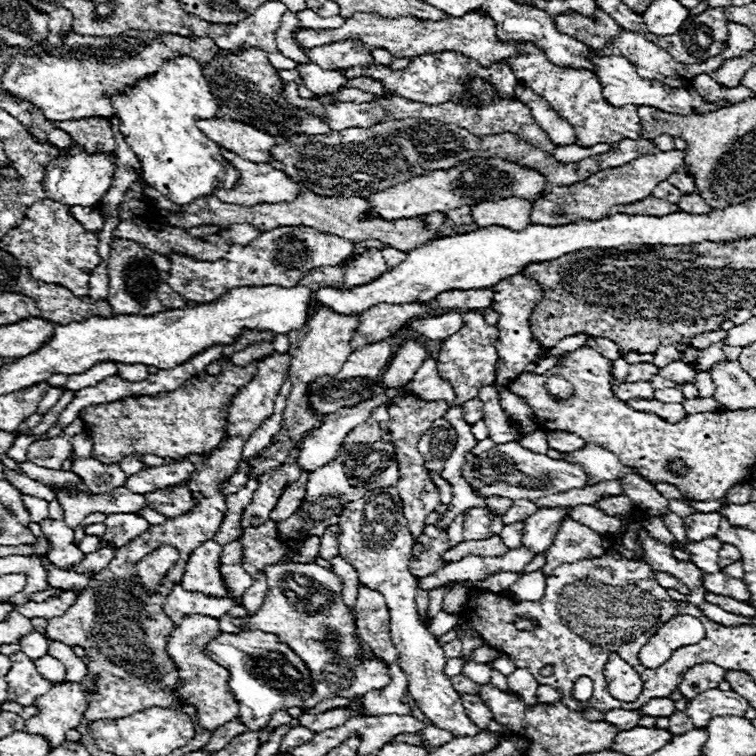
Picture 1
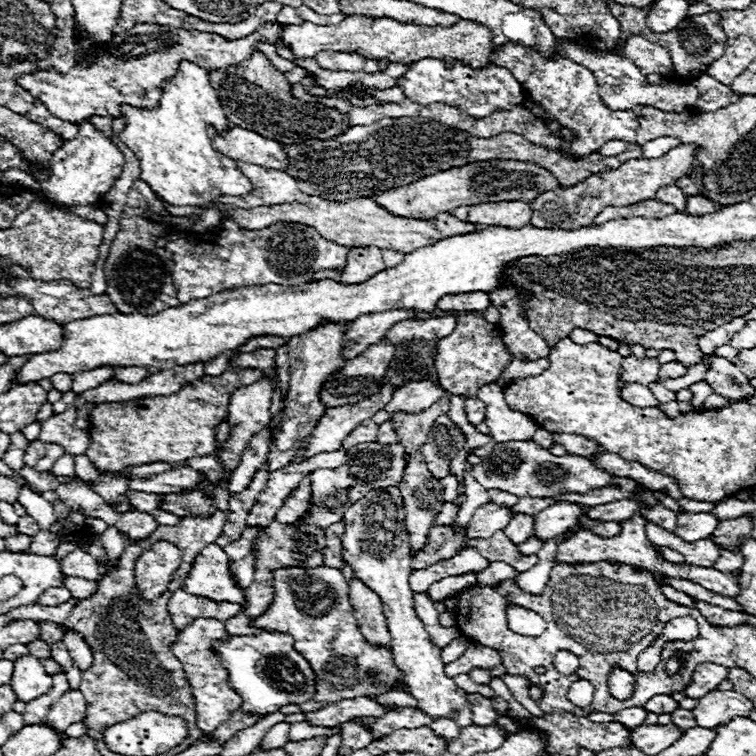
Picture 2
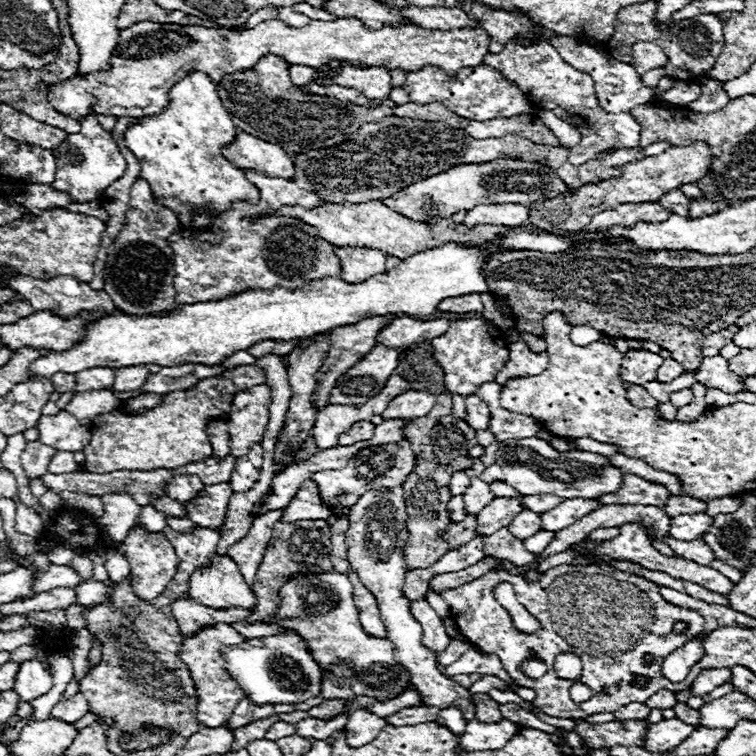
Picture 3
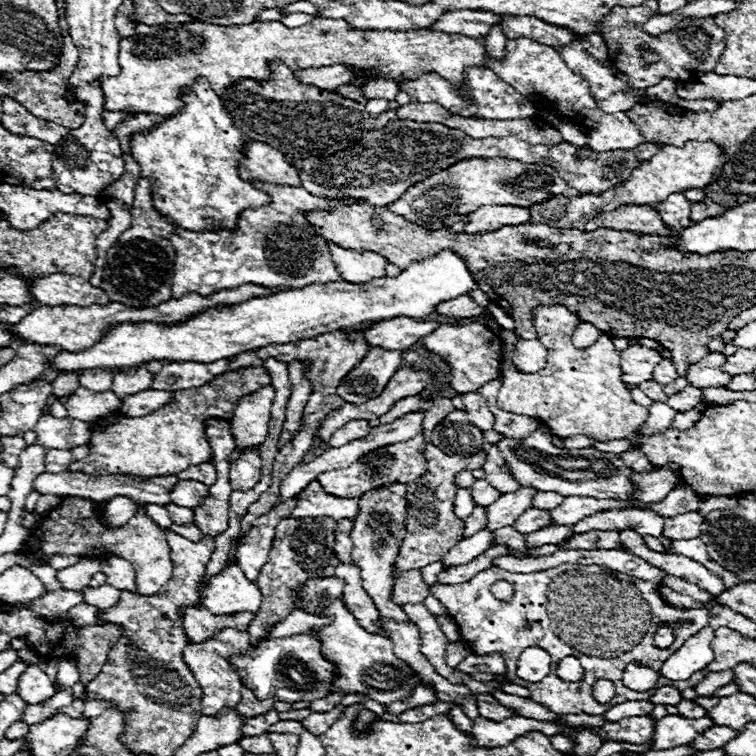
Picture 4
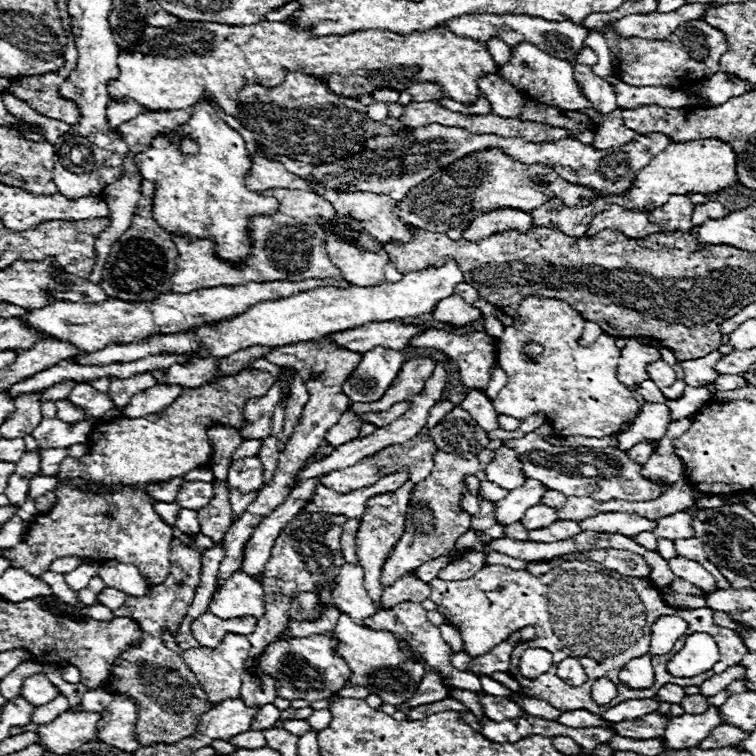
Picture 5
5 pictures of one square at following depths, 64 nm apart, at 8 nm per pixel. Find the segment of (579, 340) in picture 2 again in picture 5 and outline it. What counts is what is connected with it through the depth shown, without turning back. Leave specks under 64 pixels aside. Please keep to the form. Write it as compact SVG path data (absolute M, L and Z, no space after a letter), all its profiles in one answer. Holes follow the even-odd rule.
M586 322L586 324L584 324L584 336L580 338L580 344L582 344L582 346L586 346L586 344L594 342L594 340L596 340L600 334L602 334L602 328L600 328L598 324Z

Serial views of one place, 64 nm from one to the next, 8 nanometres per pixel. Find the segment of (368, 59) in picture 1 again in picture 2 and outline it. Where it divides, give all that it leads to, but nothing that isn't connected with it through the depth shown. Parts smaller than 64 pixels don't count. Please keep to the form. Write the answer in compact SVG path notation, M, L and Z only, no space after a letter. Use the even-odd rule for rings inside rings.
M324 52L316 56L316 62L322 68L328 70L348 70L348 72L378 72L378 64L366 58L360 58L358 54L332 54L332 52Z

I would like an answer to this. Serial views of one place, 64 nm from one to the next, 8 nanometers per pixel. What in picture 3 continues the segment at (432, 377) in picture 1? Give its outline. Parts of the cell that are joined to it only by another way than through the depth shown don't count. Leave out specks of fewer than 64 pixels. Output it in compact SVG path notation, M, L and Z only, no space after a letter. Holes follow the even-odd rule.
M408 390L388 404L382 418L392 420L392 418L406 418L406 416L424 416L432 410L434 402L436 402L436 394L424 390Z

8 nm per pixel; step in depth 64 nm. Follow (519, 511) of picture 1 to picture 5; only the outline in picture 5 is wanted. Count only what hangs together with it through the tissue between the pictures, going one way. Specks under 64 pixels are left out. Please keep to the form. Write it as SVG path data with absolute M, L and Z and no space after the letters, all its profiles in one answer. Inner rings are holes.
M548 490L548 492L544 494L544 498L542 498L542 504L552 506L552 508L560 508L560 506L564 506L566 500L568 500L568 496L564 496L564 494L556 492L556 490Z

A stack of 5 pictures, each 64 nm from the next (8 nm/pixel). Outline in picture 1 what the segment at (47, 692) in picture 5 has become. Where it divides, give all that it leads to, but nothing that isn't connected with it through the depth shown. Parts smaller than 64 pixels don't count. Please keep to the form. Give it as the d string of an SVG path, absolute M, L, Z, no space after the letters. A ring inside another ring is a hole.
M16 652L10 656L12 666L8 672L8 690L10 700L20 702L22 706L32 706L36 698L44 696L54 684L42 678L36 670L36 664L32 658L28 658L24 652Z

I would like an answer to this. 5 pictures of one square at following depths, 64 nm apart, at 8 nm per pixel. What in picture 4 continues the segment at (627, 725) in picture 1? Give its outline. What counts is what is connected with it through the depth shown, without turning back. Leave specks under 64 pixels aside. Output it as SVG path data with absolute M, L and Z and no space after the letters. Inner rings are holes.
M628 700L622 704L616 704L614 708L610 708L604 714L606 722L620 722L624 718L632 718L632 716L646 716L654 710L654 704L648 700Z

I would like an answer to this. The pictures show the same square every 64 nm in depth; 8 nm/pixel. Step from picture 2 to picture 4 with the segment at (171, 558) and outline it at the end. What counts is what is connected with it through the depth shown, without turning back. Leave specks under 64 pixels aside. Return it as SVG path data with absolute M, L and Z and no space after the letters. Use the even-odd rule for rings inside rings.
M62 496L62 502L48 512L48 516L40 516L38 526L34 528L28 540L28 552L32 558L48 562L56 554L74 554L74 556L100 556L114 554L128 560L136 570L136 584L140 594L154 594L172 578L172 560L170 546L166 542L166 530L160 528L154 520L146 516L146 504L138 504L138 514L128 520L128 524L120 528L108 528L102 518L96 514L100 510L100 502L80 496Z

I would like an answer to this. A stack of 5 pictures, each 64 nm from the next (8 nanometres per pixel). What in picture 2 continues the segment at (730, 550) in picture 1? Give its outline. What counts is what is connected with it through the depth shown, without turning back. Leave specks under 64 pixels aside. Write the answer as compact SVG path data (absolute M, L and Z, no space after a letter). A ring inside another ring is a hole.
M720 552L720 558L716 560L716 570L724 572L724 574L730 574L730 576L736 576L740 574L742 570L742 554L740 552Z

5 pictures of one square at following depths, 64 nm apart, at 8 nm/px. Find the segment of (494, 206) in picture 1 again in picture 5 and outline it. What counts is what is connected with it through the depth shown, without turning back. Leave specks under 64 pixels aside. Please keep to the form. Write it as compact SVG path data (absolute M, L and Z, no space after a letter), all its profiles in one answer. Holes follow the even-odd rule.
M504 208L504 210L494 210L490 214L480 214L470 222L470 226L462 232L464 240L480 242L492 234L502 234L508 230L518 230L518 232L528 232L532 226L532 216L528 212Z

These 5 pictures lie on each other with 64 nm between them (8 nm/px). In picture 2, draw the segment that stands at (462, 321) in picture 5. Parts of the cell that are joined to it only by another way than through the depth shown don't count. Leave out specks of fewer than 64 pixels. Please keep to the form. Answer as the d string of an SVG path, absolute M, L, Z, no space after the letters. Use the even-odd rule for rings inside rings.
M468 292L468 294L448 294L440 298L440 310L458 310L458 312L474 312L486 310L490 306L490 298L486 292Z

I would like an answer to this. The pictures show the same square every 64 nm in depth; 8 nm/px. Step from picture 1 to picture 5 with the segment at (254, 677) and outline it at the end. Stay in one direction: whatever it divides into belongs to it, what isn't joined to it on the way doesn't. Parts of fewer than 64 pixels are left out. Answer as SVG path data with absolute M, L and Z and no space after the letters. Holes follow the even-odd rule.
M308 636L308 638L294 638L294 640L276 640L268 650L260 656L256 666L258 674L270 674L276 678L276 692L280 698L286 700L320 700L336 694L346 686L350 680L350 666L344 658L338 656L338 646L342 642L330 636Z

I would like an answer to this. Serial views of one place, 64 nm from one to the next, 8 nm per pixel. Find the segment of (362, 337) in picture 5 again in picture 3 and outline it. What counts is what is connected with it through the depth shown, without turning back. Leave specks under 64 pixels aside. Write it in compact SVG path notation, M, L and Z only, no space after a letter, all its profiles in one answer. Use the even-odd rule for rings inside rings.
M410 316L394 318L388 326L384 326L376 334L376 344L382 344L386 348L410 348L412 344L418 344L422 340L430 340L434 336L444 334L448 328L448 320L414 320Z

